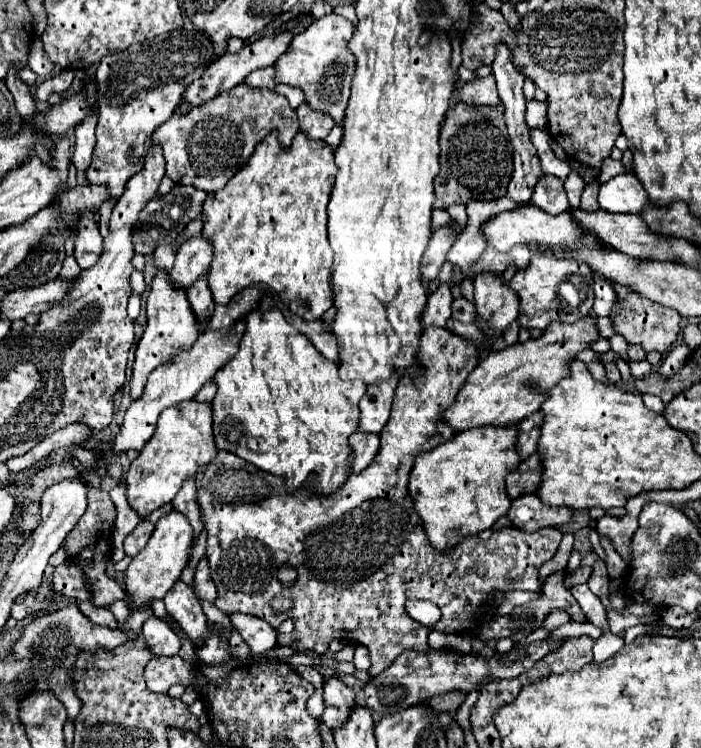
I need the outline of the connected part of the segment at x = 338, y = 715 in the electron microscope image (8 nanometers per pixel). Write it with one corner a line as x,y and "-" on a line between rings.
329,677
323,689
325,689
323,721
331,729
337,729
339,725
343,725
343,719
347,719
351,715
351,705
355,703
355,693
353,693
353,689
345,687
345,683
337,677

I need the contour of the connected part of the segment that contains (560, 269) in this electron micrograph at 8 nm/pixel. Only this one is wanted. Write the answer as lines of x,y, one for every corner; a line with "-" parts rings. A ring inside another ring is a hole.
541,255
535,261
531,261
529,269
525,269
521,273
515,273
515,277
511,279
509,287
519,297
519,317
517,317
517,321
525,329
541,329
541,331
545,331
553,321
573,323
573,321
589,315
591,307
593,307
593,277
591,277
591,267
587,267
581,261
571,261
571,259
557,261
551,255
-
563,281
573,281
575,287
581,293
581,305
577,309
569,311
569,313
565,311
565,305
561,303
561,299
557,295
559,283
563,283

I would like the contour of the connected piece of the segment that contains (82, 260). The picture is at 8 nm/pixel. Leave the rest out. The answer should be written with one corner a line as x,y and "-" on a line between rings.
81,217
79,231
75,237
75,253
73,253
79,267
89,269
91,265
95,265
95,261
99,261
101,247
103,247
103,237
99,233
99,227
89,217

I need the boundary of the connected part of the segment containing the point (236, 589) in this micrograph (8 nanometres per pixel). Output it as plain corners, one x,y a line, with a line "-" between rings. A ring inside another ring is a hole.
427,327
427,333
423,333
421,341
419,341
419,361
423,361
423,369
427,369
427,373
423,373
423,377
419,377
419,381
399,381
397,385
397,391
395,391
395,401
393,401
393,409
391,409
391,417
387,421
387,429
383,427
383,431
379,433
381,437
381,449
375,457
375,461
365,469
361,471
359,475
349,475
347,483
333,495
329,497
317,497
317,495
311,495
307,491
299,491
295,495
291,493
285,493
283,491
283,477
277,477
277,475
271,475
271,473
265,473
261,469
257,469
255,465
243,461
241,457
229,453
229,451
219,451
215,461
211,461
211,465
205,465
203,469
199,469
199,473
195,475
195,481
197,481
197,501
199,501
199,507
201,507
201,519
203,519
203,527
207,529
207,559
209,559
209,571
211,571
211,579
213,583
217,585
217,599
215,599
215,605
225,613
225,615
231,615
231,613
251,613
259,619
265,619
273,629
279,627
279,623
283,623
283,619
291,619
295,629
293,633
289,635
279,635
279,643
283,645
289,645
293,647
297,653
305,653
305,651
313,651
317,655
325,655
327,653
327,645
331,639
341,639
341,641
357,641
357,643
363,643
367,649
369,649
369,657
371,657
371,669
369,673
371,675
379,675
387,665
391,665
391,661
395,661
395,657
399,657
399,653
407,651
407,649
413,649
413,651
419,651
419,653
427,653
431,651
429,643
427,643
427,635
431,631
441,631
441,633
461,633
467,631
467,629
475,629
477,627
477,617
473,615
473,611
477,609
477,605
487,605
491,603
491,597
493,597
493,591
515,591
515,589
523,589
523,591
541,591
541,583
537,579
537,573
539,573
539,567
549,561
555,553
557,553
557,547
561,543
561,531
557,527
547,527
547,529
539,529
539,533
523,533
521,529
501,529
501,531
495,531
491,535
491,539
481,539
481,537
467,537
463,539
453,551
449,553
439,553
435,551
427,537
425,537
425,531
421,527
421,519
419,515
415,513
413,509
413,503
409,499
409,493
407,493
407,479
409,479
409,471
411,471
411,465
413,465
413,459
423,453
423,451
429,451
433,449
437,443
437,425
445,425
441,421
441,415
445,413
445,409
455,401
459,389
463,387
467,375
475,369
477,365
477,351
475,347
465,339
465,337
459,337
455,333
451,333
449,329
439,329
439,327
-
283,563
289,563
291,567
297,569
297,581
295,585
291,587
283,587
279,581
277,581
277,569
283,565
-
275,597
285,597
285,599
291,599
295,603
295,607
287,613
273,613
273,609
269,607
269,603
275,599
-
407,599
429,599
433,601
439,609
441,609
441,619
433,625
433,627
425,627
417,621
413,621
405,611
403,611
403,603

